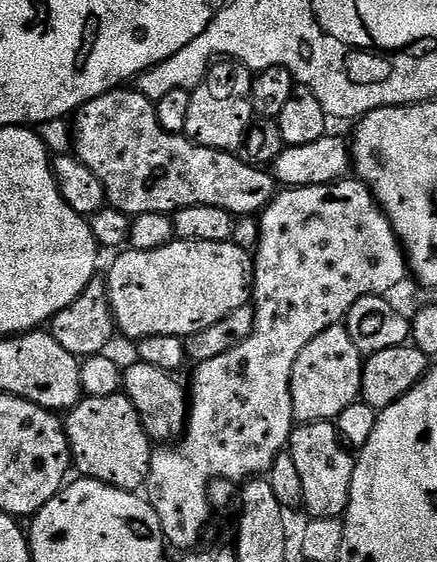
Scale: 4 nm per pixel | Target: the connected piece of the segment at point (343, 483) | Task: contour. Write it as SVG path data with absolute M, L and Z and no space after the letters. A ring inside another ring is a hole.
M334 421L304 422L296 425L291 432L289 452L293 456L293 468L297 468L301 484L302 509L307 509L311 518L342 519L351 499L355 458L352 451L341 441Z

